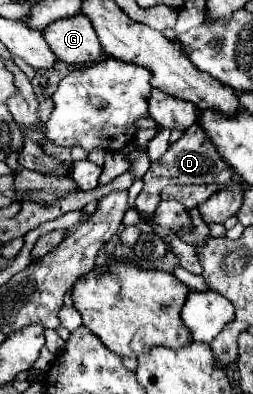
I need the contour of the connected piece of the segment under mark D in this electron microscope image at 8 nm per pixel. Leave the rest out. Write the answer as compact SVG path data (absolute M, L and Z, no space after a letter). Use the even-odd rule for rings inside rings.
M192 124L184 132L184 136L180 140L176 140L166 150L166 154L160 160L150 164L150 170L142 178L144 180L144 188L138 194L138 198L136 198L136 210L142 216L152 214L152 210L156 210L156 206L162 200L160 198L162 192L158 192L158 190L162 190L164 186L172 186L172 184L178 184L178 186L184 186L184 184L218 184L218 186L224 186L224 184L228 184L232 180L232 176L234 176L234 172L220 158L220 154L216 152L212 140L208 138L208 134L198 124ZM150 172L152 172L152 176L150 176Z

